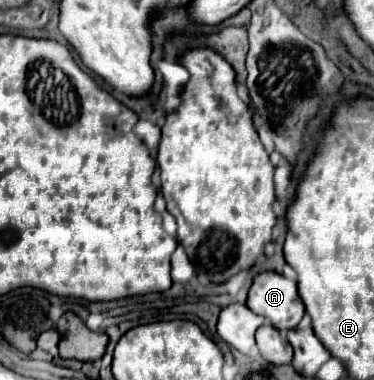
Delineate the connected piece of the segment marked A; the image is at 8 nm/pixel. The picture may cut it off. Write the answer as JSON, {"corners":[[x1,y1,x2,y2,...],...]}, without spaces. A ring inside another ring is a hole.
{"corners":[[261,272,255,276,247,306,255,314,267,318,277,330,293,330,305,314,295,282,275,272]]}

